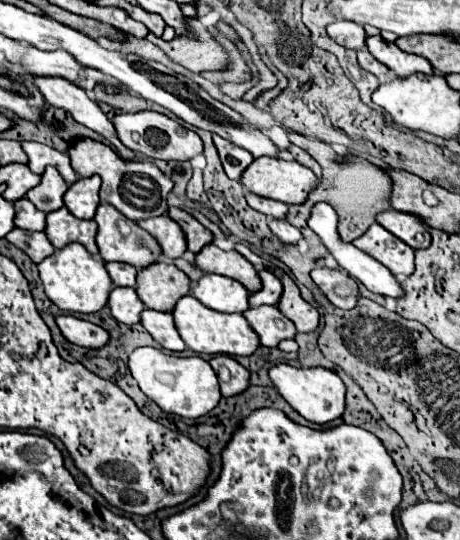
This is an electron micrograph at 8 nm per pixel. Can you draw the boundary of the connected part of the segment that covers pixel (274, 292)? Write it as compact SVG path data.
M261 270L259 278L261 278L261 290L249 294L249 304L251 306L277 304L279 296L281 296L281 282L279 282L279 278L275 274L271 274L269 270Z

